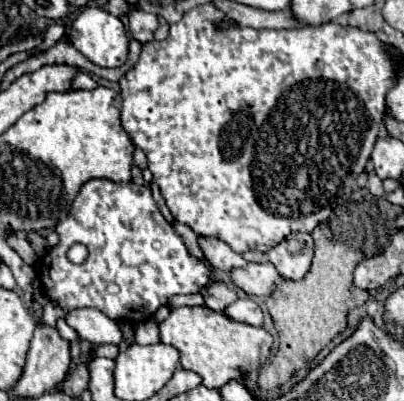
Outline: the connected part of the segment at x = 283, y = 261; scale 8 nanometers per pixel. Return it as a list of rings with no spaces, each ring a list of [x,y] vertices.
[[[311,241],[309,247],[305,247],[301,253],[293,255],[287,251],[287,243],[279,243],[277,247],[261,253],[261,251],[249,251],[243,255],[247,261],[257,261],[257,263],[273,263],[275,269],[279,271],[279,275],[283,279],[291,279],[291,281],[299,281],[305,277],[305,273],[311,267],[313,257],[313,249],[311,249]]]

